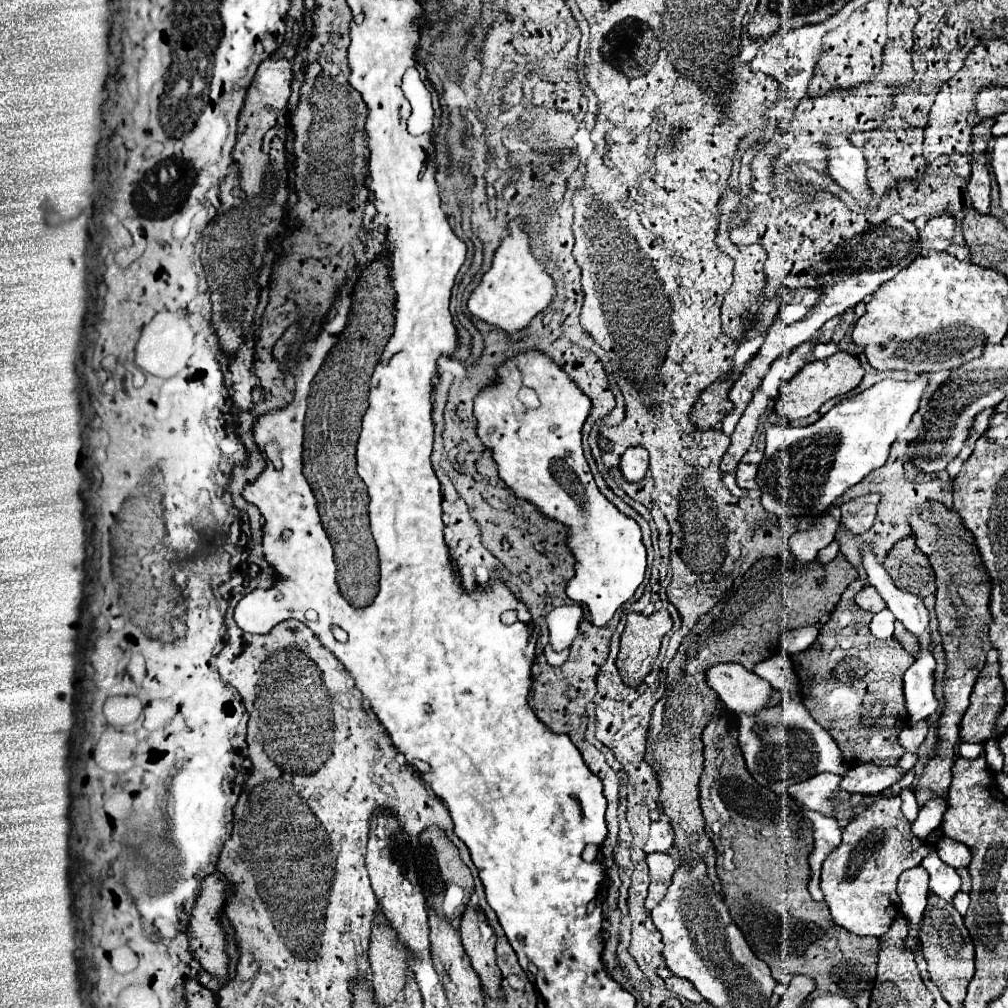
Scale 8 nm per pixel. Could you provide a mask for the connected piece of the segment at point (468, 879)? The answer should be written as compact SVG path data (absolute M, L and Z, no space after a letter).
M429 827L423 835L429 837L429 843L435 849L441 877L453 879L457 885L461 885L465 889L465 903L467 903L467 899L473 891L473 875L471 875L469 867L461 861L459 849L449 841L449 837L443 831L439 831L439 827Z

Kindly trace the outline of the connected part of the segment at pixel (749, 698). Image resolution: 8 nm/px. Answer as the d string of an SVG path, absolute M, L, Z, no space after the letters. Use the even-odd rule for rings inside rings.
M717 663L705 677L729 711L753 715L767 707L771 685L739 663Z

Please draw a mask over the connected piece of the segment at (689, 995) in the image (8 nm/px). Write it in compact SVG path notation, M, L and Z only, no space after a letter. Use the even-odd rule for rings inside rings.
M669 977L669 979L665 979L665 987L667 987L671 993L675 993L675 995L679 995L679 997L685 997L685 999L689 999L689 1001L703 1001L703 997L695 991L695 987L693 987L687 979Z

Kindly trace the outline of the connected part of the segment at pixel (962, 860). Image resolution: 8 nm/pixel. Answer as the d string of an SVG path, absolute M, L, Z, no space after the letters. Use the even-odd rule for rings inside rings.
M941 837L939 841L937 841L937 853L939 853L939 857L947 863L947 865L951 865L951 867L967 867L969 863L971 863L971 851L965 847L965 845L961 845L959 841L953 841L953 839L949 839L949 837Z

